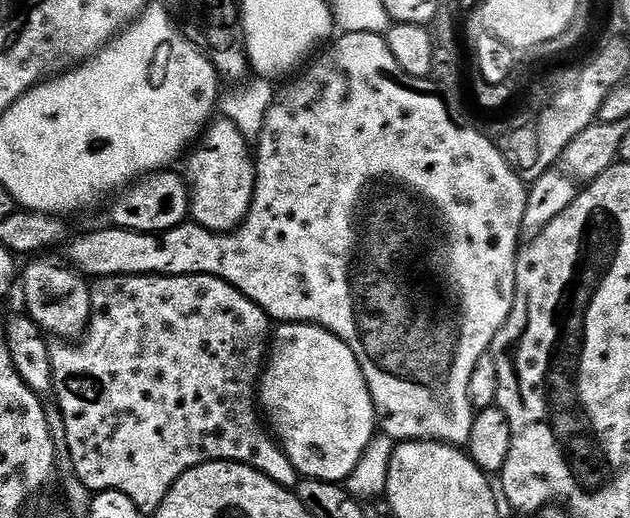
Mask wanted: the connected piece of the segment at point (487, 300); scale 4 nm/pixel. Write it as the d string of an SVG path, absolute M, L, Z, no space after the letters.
M345 33L340 36L336 42L332 44L324 52L325 56L314 58L308 64L304 73L298 74L290 87L285 87L276 92L273 108L267 113L267 121L263 125L259 142L255 147L255 162L257 164L257 187L253 190L253 200L251 201L251 209L247 213L247 217L241 223L236 231L228 233L218 233L209 231L206 227L199 227L192 221L186 221L181 226L171 229L164 233L152 235L146 231L122 231L119 227L110 226L109 231L93 231L90 235L81 235L72 238L68 245L64 248L68 266L78 270L82 275L90 280L110 279L116 275L210 275L211 277L219 277L223 281L227 281L235 289L239 289L239 293L246 295L251 302L259 305L269 316L270 320L282 323L314 323L317 327L327 329L345 342L351 349L351 353L355 353L355 357L359 361L359 365L363 369L363 377L369 382L369 392L373 398L373 404L377 410L379 427L384 434L389 435L395 441L432 441L434 443L452 443L454 445L468 444L471 437L471 425L473 424L473 416L475 414L471 405L471 397L467 397L467 389L471 382L471 373L475 373L475 365L479 365L479 361L487 354L490 354L493 339L499 333L499 329L503 329L503 325L507 321L507 317L513 308L513 302L517 296L517 257L519 254L519 246L522 242L521 226L523 225L523 213L525 212L525 201L527 198L526 184L513 170L513 167L505 160L504 150L500 146L497 147L484 135L481 131L476 131L469 123L461 120L461 115L457 112L457 107L450 101L445 92L432 78L420 79L419 77L411 77L399 65L399 61L395 61L395 53L391 53L391 49L385 43L385 35L372 35L371 33Z

